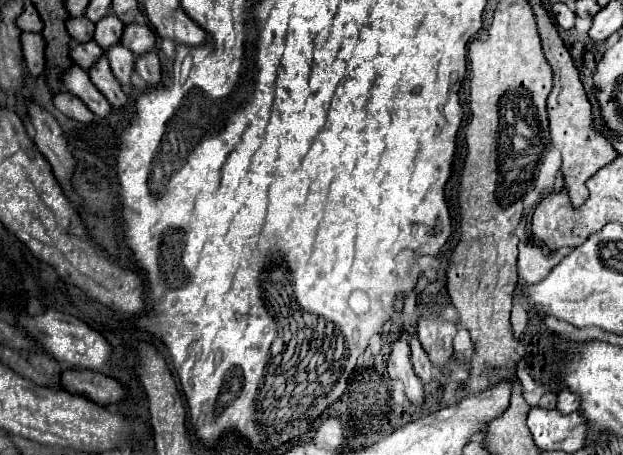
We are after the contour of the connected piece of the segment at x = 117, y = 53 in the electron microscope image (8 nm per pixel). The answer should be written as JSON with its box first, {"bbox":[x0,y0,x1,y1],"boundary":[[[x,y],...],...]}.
{"bbox":[107,46,135,86],"boundary":[[[113,46],[107,50],[107,58],[111,62],[111,70],[115,74],[115,78],[125,84],[125,86],[131,86],[131,74],[135,72],[133,64],[135,64],[135,56],[133,52],[129,52],[129,48],[125,46]]]}

